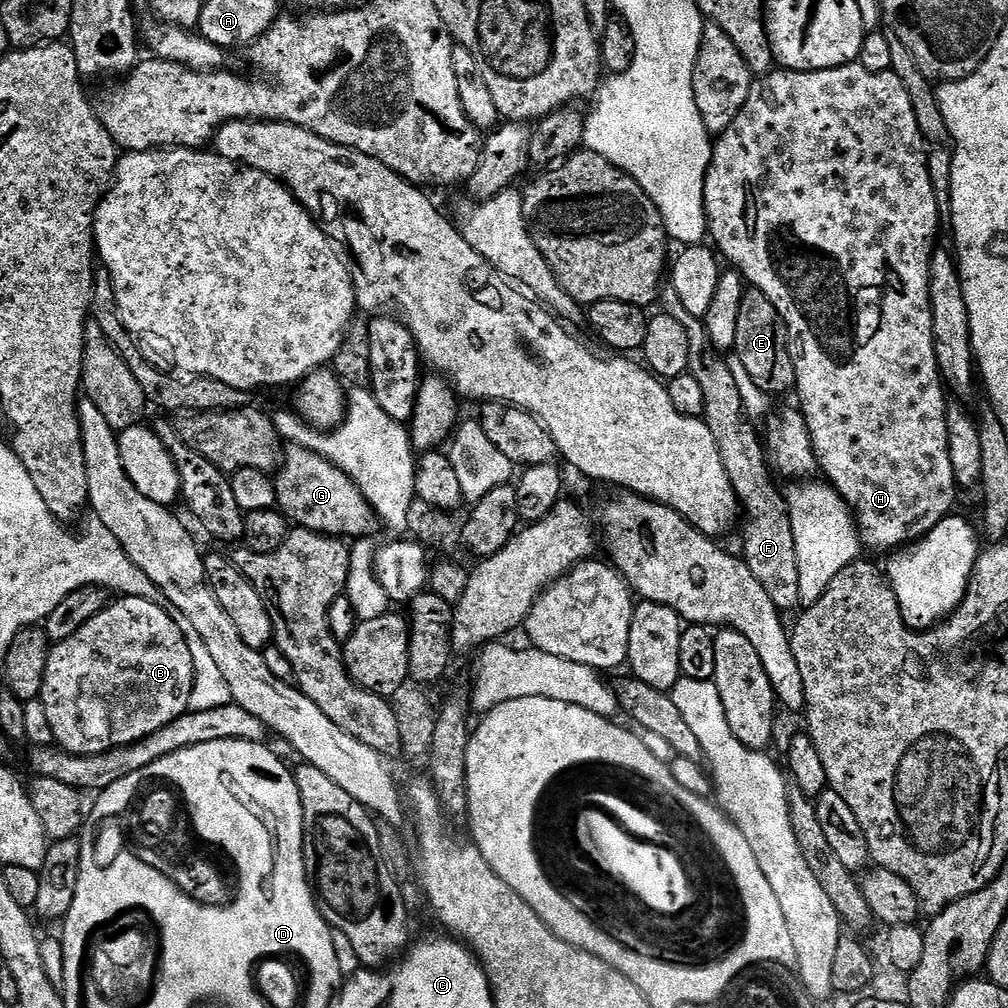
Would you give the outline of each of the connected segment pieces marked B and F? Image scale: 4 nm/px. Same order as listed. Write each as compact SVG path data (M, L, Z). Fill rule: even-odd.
M121 595L119 598L113 599L108 607L103 608L94 618L90 618L90 622L86 622L82 626L82 630L78 630L78 634L51 645L39 700L46 709L46 719L50 722L53 741L59 747L75 756L97 756L115 748L125 748L127 744L133 744L162 730L162 726L170 726L170 722L174 722L174 718L178 718L183 712L188 711L190 690L193 686L194 658L190 658L190 646L186 646L186 638L182 634L182 630L178 630L178 622L174 622L174 618L170 618L170 614L166 610L162 610L162 606L158 606L154 602L146 602L146 598Z
M671 286L665 287L661 291L658 304L659 307L664 307L661 308L663 315L678 318L678 323L686 330L686 338L690 338L690 362L687 375L698 378L698 386L702 386L702 398L706 398L702 419L706 426L710 426L710 434L714 434L714 442L718 442L718 454L722 458L722 466L726 466L726 474L734 486L739 507L742 509L742 524L744 520L743 562L750 570L750 574L754 574L754 578L758 578L762 590L766 590L766 594L770 594L776 608L787 610L787 608L797 607L796 609L799 609L802 601L798 590L798 550L794 546L794 530L790 526L788 502L782 488L780 492L779 486L772 481L774 472L770 467L761 433L760 436L756 433L756 428L752 425L755 423L750 419L748 411L744 409L742 394L738 391L740 382L737 373L732 373L731 366L720 357L723 356L721 349L715 348L710 342L710 334L706 330L703 319L690 314L686 310L686 306L682 306L682 298L678 298L678 294Z

